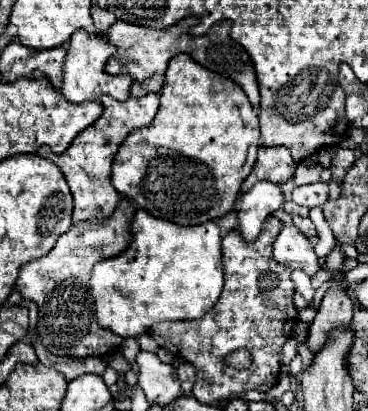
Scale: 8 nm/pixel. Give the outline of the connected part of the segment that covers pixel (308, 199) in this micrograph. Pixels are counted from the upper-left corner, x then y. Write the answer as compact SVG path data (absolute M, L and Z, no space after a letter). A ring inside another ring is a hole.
M323 181L303 185L303 187L295 187L295 191L293 191L293 201L297 205L307 207L307 209L323 207L327 203L327 199L329 199L329 185Z

